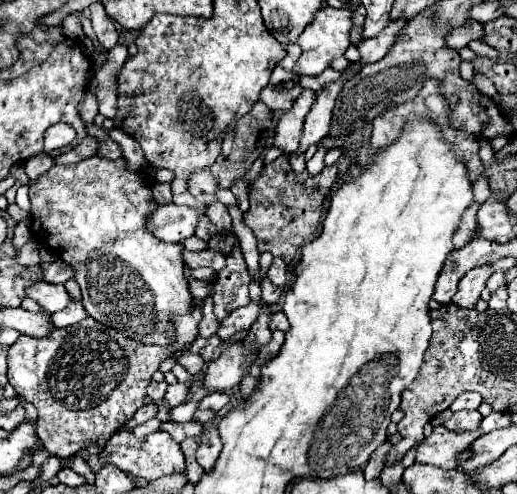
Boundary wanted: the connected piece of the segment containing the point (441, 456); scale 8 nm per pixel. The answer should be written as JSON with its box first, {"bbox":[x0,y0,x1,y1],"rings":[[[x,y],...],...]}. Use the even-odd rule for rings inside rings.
{"bbox":[417,426,479,468],"rings":[[[437,426],[417,446],[417,462],[457,468],[459,452],[463,452],[475,438],[479,438],[477,430],[469,434],[453,434],[451,430],[445,430],[445,426]]]}

